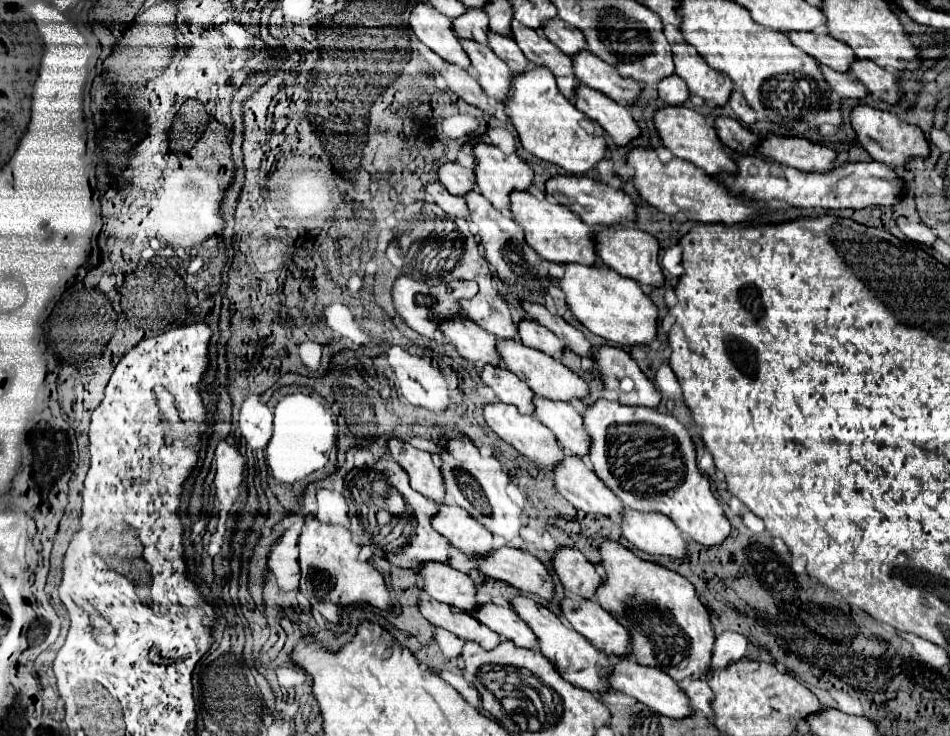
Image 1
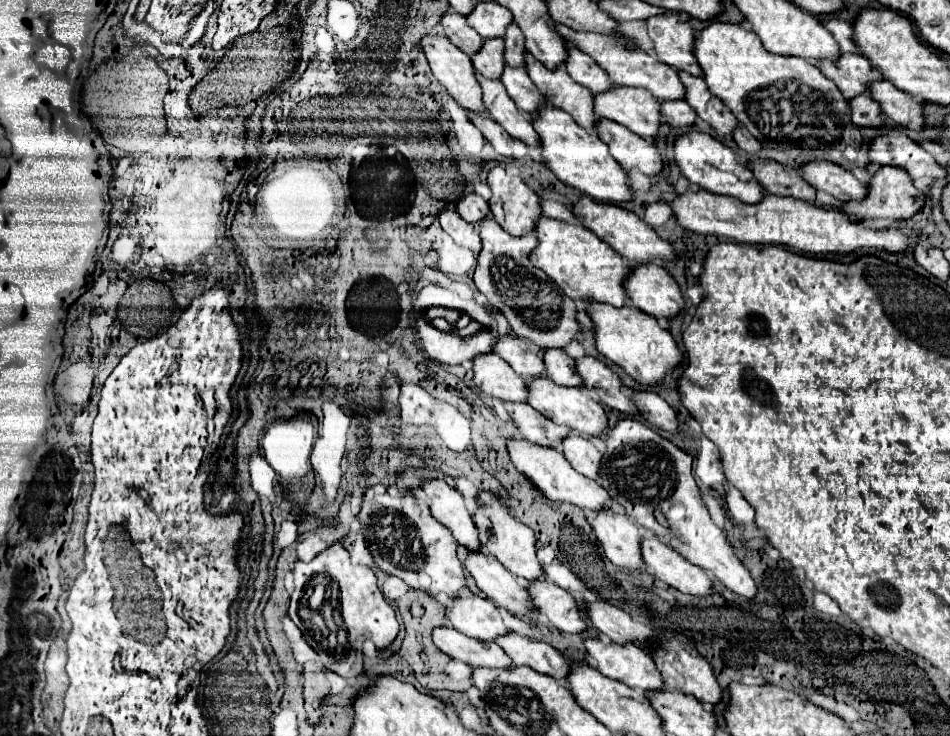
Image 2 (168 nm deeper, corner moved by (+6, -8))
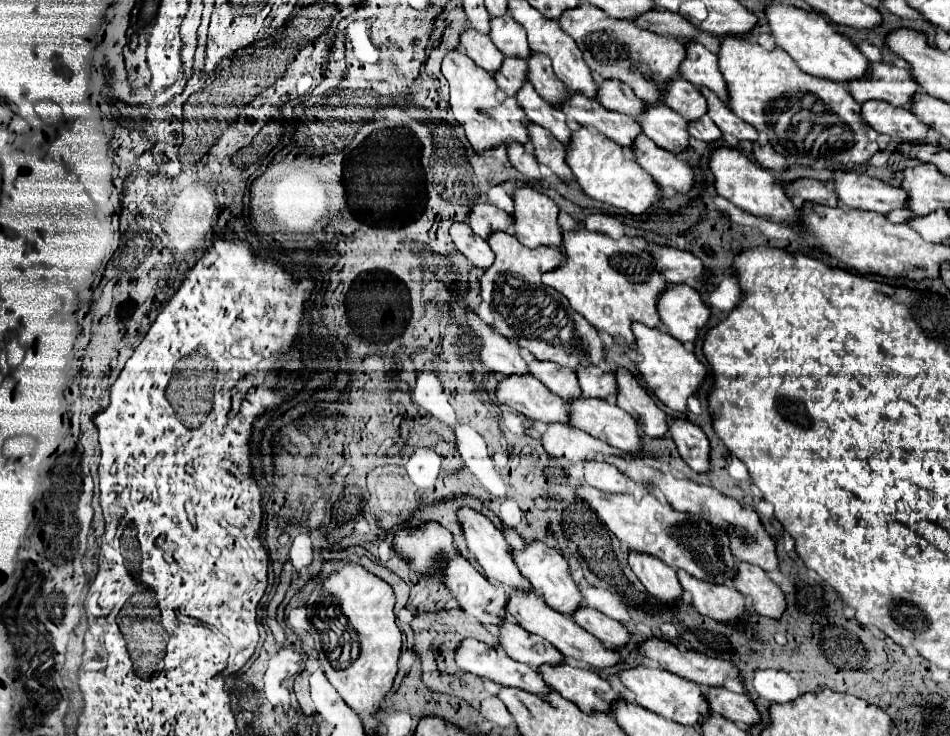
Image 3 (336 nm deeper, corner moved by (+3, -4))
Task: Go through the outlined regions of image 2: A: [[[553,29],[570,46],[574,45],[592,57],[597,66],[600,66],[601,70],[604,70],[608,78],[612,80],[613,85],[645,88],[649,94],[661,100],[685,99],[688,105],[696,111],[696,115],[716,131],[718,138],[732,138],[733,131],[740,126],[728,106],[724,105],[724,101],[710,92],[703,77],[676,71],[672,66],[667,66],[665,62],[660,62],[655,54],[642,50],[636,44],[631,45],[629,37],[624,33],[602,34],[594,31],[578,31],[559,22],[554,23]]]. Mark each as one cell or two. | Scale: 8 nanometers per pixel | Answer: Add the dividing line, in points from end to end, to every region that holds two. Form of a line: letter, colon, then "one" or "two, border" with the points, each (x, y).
A: two, border (678, 71), (677, 75), (683, 86), (684, 98)

